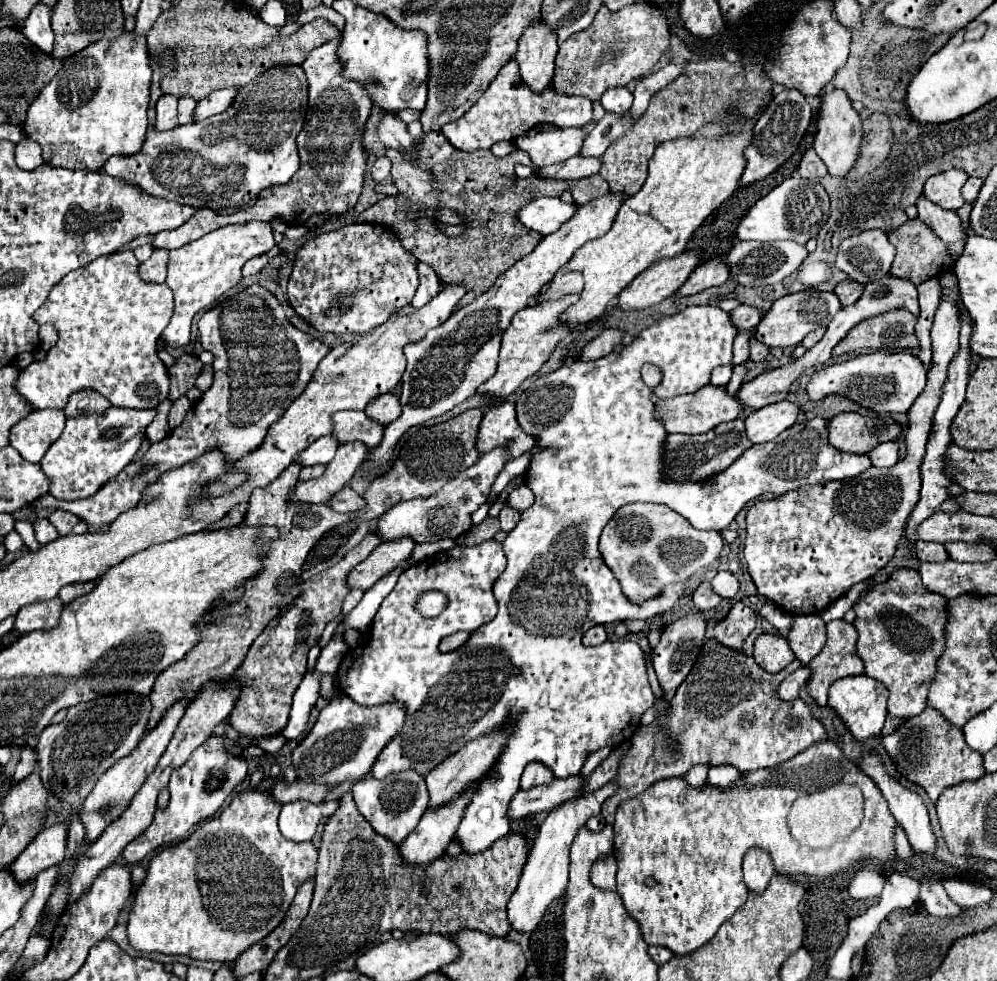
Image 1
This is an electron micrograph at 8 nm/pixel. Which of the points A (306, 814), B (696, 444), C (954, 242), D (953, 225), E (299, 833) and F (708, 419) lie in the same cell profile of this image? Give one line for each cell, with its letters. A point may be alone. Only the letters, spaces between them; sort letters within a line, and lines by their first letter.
A E
B
C D
F

